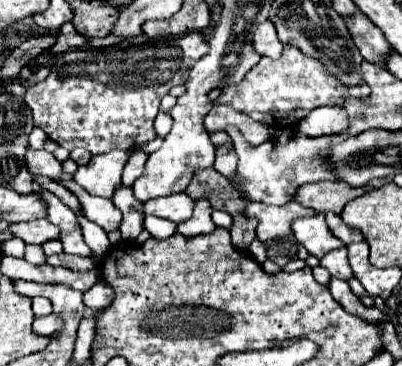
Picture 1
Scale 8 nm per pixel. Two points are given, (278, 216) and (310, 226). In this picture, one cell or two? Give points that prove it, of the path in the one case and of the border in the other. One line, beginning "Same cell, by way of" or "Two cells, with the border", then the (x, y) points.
Two cells, with the border (293, 234), (291, 226), (296, 219), (301, 219), (307, 216), (316, 216), (317, 214)

